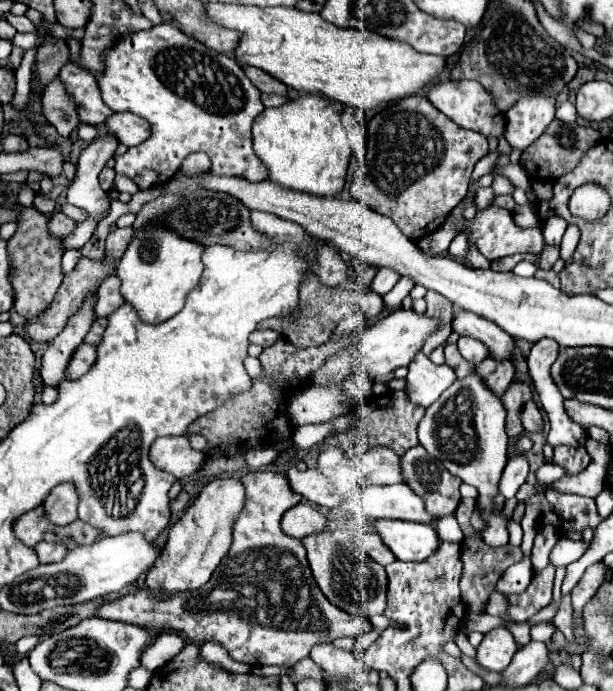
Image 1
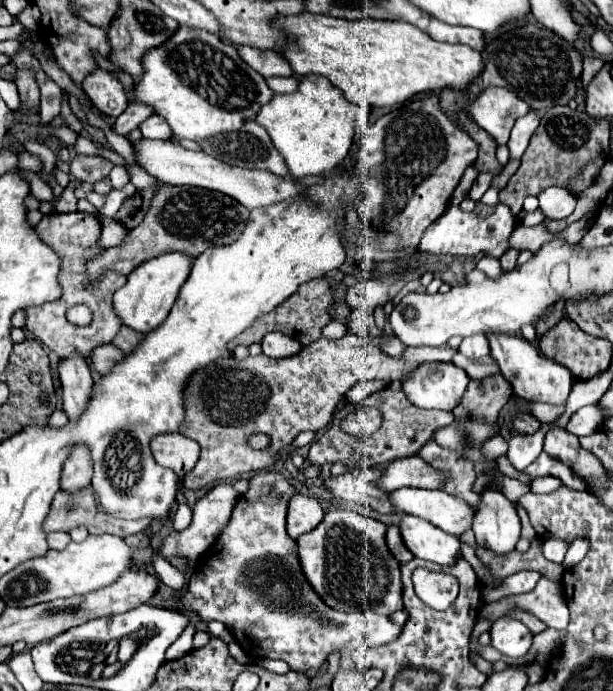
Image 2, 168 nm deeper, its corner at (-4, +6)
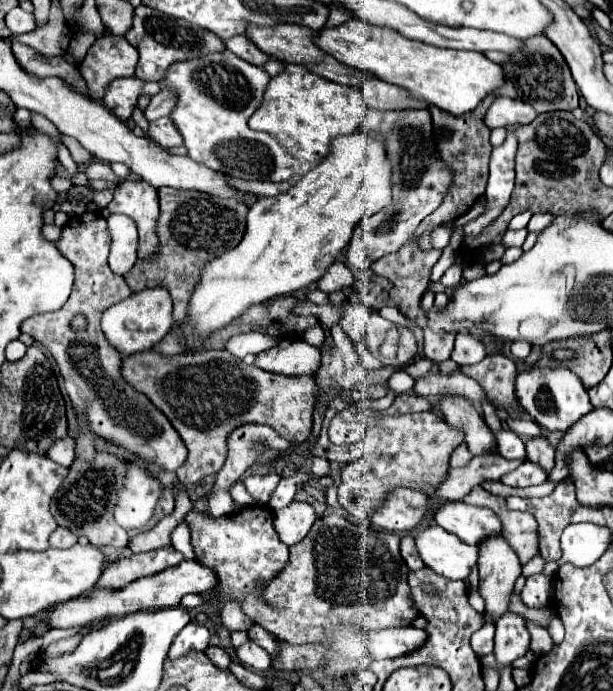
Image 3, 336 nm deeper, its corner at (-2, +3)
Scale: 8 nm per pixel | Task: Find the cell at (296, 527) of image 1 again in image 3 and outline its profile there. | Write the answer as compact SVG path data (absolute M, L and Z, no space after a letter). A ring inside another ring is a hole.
M290 502L286 508L274 512L274 528L286 546L298 544L312 528L316 512L306 502Z

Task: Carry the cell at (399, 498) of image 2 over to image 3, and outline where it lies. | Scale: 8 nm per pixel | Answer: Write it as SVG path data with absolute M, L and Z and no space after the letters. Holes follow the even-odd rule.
M464 502L444 504L440 510L436 510L434 520L444 530L456 534L462 542L474 546L484 542L484 538L502 534L502 522L492 510Z

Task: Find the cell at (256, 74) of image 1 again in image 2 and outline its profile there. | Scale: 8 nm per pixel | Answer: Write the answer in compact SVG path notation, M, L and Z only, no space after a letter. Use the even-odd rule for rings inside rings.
M238 47L238 53L252 69L256 69L266 79L268 77L290 77L292 75L288 61L284 61L284 57L280 57L280 53L276 53L276 51L262 51L262 49L254 49L254 47Z

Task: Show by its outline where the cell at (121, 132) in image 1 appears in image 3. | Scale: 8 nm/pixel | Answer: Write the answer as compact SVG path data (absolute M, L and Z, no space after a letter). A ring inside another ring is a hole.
M168 116L150 122L150 134L162 148L182 146L182 134L176 130L174 122Z

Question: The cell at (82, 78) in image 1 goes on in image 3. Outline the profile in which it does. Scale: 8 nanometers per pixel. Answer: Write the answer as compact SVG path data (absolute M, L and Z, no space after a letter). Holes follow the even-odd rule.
M120 78L114 80L104 96L104 104L120 120L128 120L138 104L140 96L156 96L160 90L158 82L144 82L140 78Z

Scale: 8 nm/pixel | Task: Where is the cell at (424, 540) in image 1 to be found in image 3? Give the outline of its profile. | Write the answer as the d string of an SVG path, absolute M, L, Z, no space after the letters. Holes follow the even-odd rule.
M440 526L422 530L416 548L424 564L448 580L466 580L478 562L478 546L464 544Z

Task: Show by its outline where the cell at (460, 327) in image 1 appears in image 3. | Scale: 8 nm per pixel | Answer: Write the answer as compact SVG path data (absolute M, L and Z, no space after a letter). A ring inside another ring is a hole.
M520 368L516 376L516 396L534 422L550 432L566 432L582 416L594 410L584 384L568 368Z

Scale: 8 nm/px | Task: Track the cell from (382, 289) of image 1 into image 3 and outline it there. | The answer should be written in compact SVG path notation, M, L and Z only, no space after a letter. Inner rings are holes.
M344 302L342 308L344 308L342 322L340 322L342 332L350 338L352 344L364 342L364 328L370 318L370 308L366 308L362 302L356 302L356 304Z

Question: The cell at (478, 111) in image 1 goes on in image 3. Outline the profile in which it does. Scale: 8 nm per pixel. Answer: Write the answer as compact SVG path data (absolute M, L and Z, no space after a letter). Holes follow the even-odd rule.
M498 96L494 100L494 104L490 106L484 120L486 120L488 128L512 128L512 126L528 124L534 118L536 118L536 110L530 104L526 104L522 100Z

